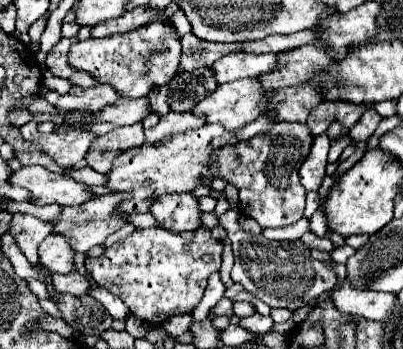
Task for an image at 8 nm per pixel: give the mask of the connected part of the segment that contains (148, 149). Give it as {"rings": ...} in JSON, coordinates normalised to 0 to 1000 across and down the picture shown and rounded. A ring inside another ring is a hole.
{"rings":[[[509,355],[489,372],[469,372],[454,384],[439,384],[404,413],[390,418],[335,418],[310,436],[300,436],[280,470],[275,487],[261,499],[266,521],[261,539],[275,550],[320,550],[325,573],[305,573],[295,585],[300,613],[325,607],[365,607],[370,585],[404,556],[429,550],[474,550],[489,527],[524,521],[514,464],[529,430],[553,424],[563,413],[583,413],[583,390],[573,378],[558,378],[543,355]]]}

